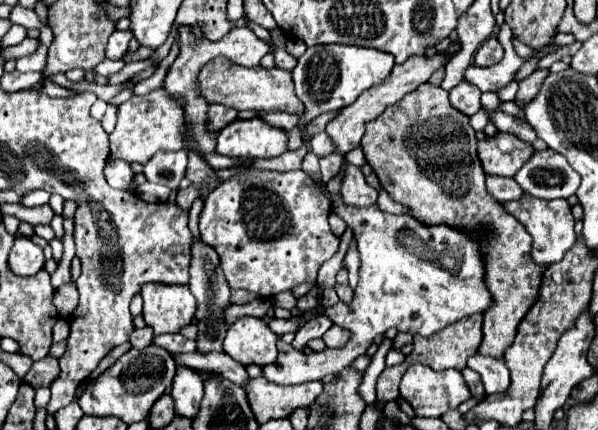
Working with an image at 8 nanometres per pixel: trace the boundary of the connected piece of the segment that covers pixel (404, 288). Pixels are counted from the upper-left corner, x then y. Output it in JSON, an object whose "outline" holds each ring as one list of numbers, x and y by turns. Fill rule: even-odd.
{"outline":[[308,152,302,160,302,170,315,181,316,185,322,192,326,192,326,196,332,202,332,212,338,214,352,230,356,228,356,242,358,242,358,252,360,252,360,280,358,286,354,290,354,300,346,306,346,304,336,304,332,308,326,310,326,316,338,324,344,326,352,332,350,344,346,344,344,348,338,348,333,351,326,348,321,352,312,352,310,356,304,356,302,352,296,352,290,344,280,342,280,356,276,358,276,362,262,366,262,376,274,384,280,386,288,386,288,384,304,384,310,380,322,380,328,374,338,374,342,372,342,368,346,368,354,358,366,354,366,348,372,344,372,340,378,334,384,334,388,328,396,328,398,332,408,332,412,336,432,336,434,332,444,330,446,326,458,322,460,318,472,316,472,314,482,314,486,312,492,304,494,298,486,286,486,260,484,260,484,244,486,244,486,236,480,236,480,232,470,232,464,228,456,228,450,224,438,224,438,226,428,226,418,222,416,218,404,214,404,216,396,216,390,212,382,212,378,208,378,204,366,206,366,208,356,208,356,206,348,206,342,202,340,194,330,194,326,184,322,182,320,176,320,164,318,158,314,156,314,152],[430,244,434,244,434,264,430,264],[404,266,428,266,424,272,424,276,420,272,412,272,412,268,404,268]]}

